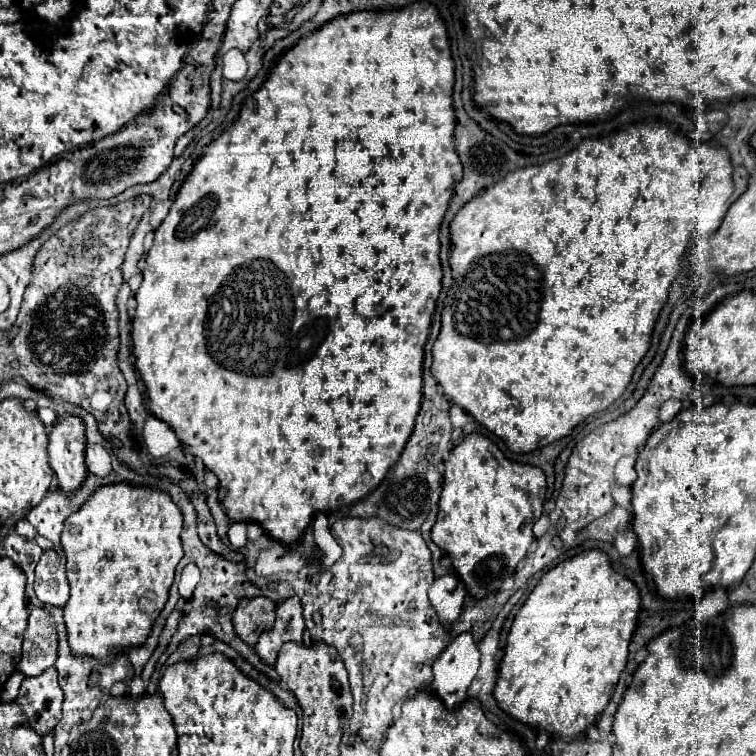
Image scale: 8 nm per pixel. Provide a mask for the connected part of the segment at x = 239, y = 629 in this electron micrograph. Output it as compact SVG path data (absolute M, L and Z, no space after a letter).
M263 596L239 602L237 610L233 612L235 632L251 648L255 648L259 634L271 630L273 622L275 622L275 604Z

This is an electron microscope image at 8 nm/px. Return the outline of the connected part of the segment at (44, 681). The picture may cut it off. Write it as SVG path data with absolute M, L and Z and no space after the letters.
M51 668L35 678L23 680L15 702L19 702L29 726L35 728L37 734L45 736L53 732L53 728L61 722L63 704L63 690L57 682L57 670Z

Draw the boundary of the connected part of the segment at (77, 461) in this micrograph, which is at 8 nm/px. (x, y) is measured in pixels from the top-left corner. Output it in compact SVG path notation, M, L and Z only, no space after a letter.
M59 418L49 436L49 466L53 468L59 490L79 490L89 474L85 466L85 428L79 418Z

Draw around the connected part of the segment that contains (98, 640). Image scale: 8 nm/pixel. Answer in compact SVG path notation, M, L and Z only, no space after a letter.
M123 482L97 488L85 506L67 518L61 534L61 546L67 558L71 598L63 608L63 618L67 624L69 646L75 656L91 656L101 664L111 664L117 654L137 648L147 640L167 602L175 568L183 558L179 538L181 528L183 516L165 492L127 486Z

